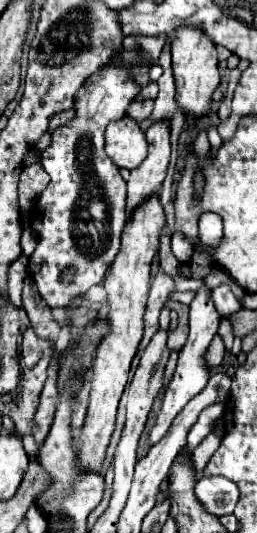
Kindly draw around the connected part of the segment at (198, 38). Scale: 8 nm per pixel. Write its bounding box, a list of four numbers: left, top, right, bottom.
[172,27,220,115]

